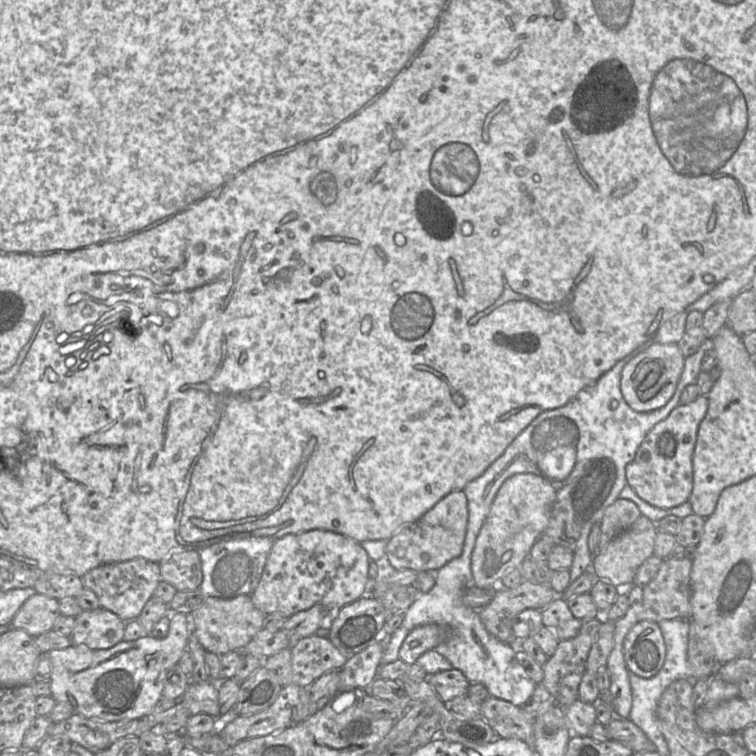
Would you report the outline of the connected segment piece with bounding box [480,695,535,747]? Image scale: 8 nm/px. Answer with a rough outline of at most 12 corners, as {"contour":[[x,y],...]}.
{"contour":[[488,696],[481,717],[500,738],[531,745],[535,717]]}

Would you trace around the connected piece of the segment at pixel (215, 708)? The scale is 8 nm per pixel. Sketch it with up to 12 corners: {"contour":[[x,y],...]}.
{"contour":[[219,681],[190,683],[183,695],[191,715],[221,715]]}

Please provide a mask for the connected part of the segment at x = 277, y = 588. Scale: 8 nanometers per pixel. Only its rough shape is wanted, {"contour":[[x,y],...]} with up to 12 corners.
{"contour":[[312,530],[274,540],[251,599],[291,617],[366,595],[359,542]]}

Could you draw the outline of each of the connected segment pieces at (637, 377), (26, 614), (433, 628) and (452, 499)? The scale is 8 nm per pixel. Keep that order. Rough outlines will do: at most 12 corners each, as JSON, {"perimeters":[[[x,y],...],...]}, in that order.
{"perimeters":[[[652,343],[622,370],[628,406],[650,412],[675,393],[685,357]],[[41,594],[28,598],[12,629],[31,637],[51,631],[59,601]],[[436,624],[409,632],[399,649],[408,665],[447,636]],[[463,490],[387,540],[397,570],[438,570],[459,556],[468,520]]]}

